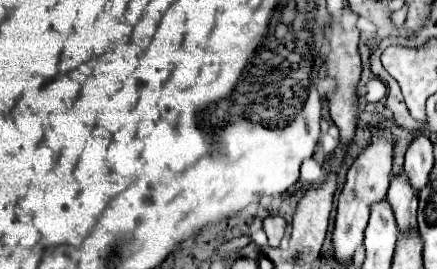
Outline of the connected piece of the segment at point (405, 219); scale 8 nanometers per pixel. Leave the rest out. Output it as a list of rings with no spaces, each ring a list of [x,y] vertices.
[[[404,173],[394,175],[390,189],[388,189],[388,201],[394,209],[396,225],[400,231],[416,229],[416,209],[418,209],[418,191],[408,183],[408,177]]]

